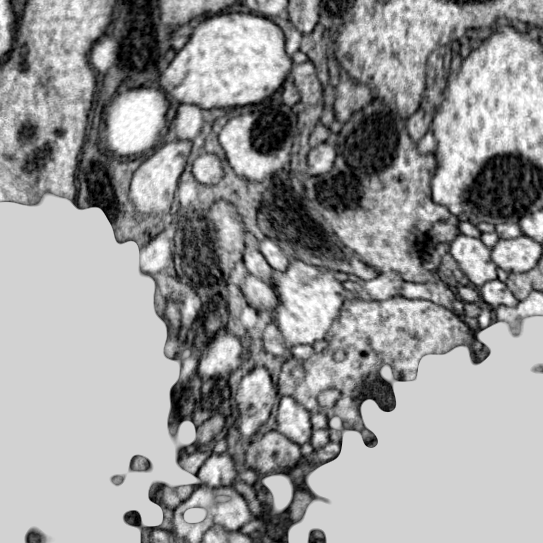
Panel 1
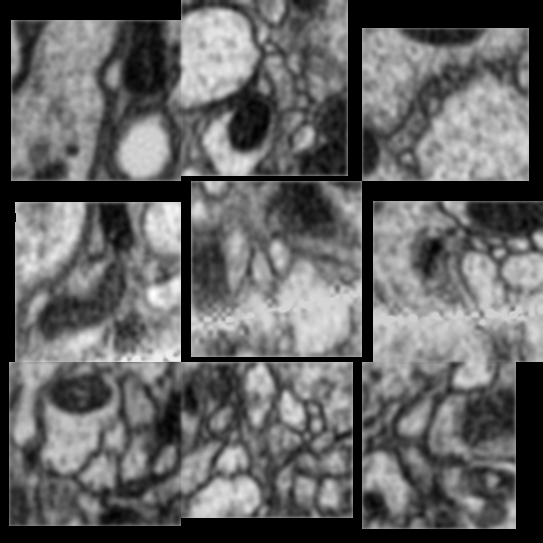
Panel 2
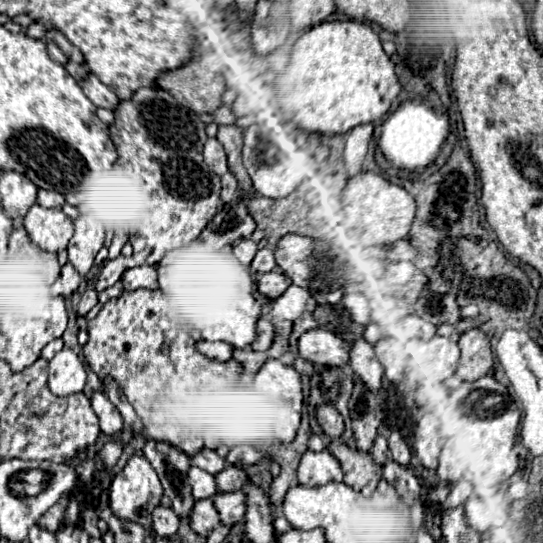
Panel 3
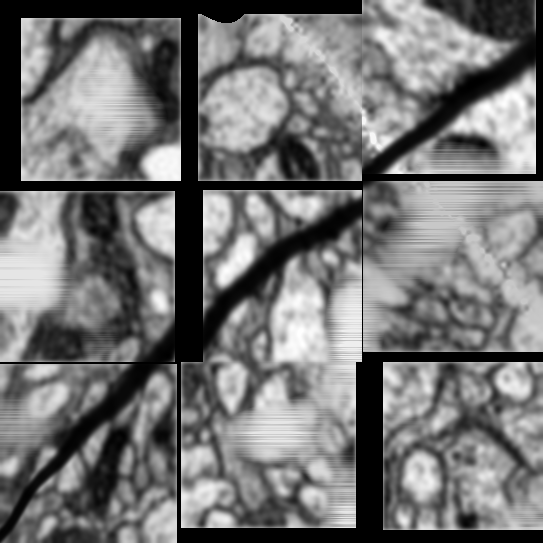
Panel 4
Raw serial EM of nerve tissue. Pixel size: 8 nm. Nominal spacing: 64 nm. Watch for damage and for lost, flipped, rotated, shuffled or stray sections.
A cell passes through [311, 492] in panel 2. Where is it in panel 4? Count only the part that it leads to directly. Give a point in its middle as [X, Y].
[283, 478]

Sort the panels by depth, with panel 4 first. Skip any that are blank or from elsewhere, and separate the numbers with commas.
4, 3, 2, 1

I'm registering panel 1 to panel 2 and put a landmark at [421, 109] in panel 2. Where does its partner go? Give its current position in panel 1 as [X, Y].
[444, 76]

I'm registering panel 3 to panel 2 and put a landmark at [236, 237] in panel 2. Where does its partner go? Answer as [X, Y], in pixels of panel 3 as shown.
[289, 239]

